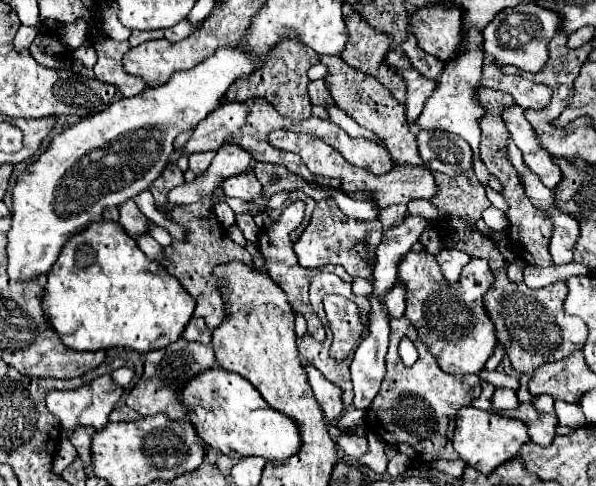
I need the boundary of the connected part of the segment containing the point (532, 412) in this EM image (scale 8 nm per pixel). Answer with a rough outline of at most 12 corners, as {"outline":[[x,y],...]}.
{"outline":[[531,402],[499,414],[525,420],[531,442],[549,446],[557,416],[537,412]]}

